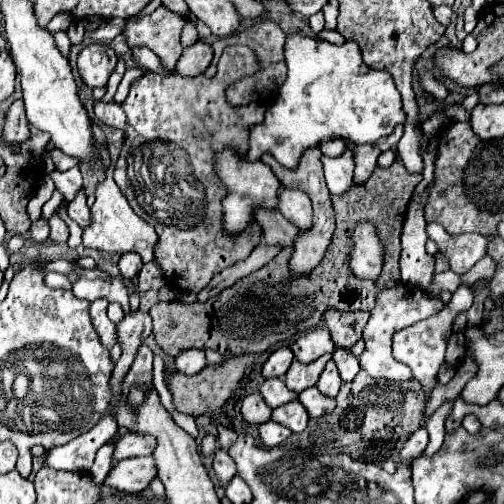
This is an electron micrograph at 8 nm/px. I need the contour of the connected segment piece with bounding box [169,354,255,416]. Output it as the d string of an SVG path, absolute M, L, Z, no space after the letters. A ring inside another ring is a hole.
M255 354L243 356L243 358L227 358L223 366L207 366L207 370L195 374L195 376L185 376L185 374L169 374L169 390L173 394L173 402L175 408L191 414L191 416L199 416L199 414L211 414L215 410L219 410L227 398L231 396L231 392L237 388L239 380L243 378L245 370L253 364Z

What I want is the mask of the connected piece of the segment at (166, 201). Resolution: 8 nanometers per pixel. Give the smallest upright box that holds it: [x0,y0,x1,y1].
[95,46,265,292]

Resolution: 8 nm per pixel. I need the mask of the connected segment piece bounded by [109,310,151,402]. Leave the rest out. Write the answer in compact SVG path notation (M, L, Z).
M129 312L123 316L123 320L117 324L117 342L121 344L121 358L115 364L113 372L111 372L111 390L115 396L115 402L119 402L121 398L121 386L123 386L123 378L127 374L127 370L131 368L131 362L135 360L135 354L139 350L139 346L143 344L143 340L151 334L151 316L149 312Z

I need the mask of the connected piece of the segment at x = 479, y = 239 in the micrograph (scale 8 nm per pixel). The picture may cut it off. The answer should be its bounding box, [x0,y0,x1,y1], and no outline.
[427,222,487,274]

